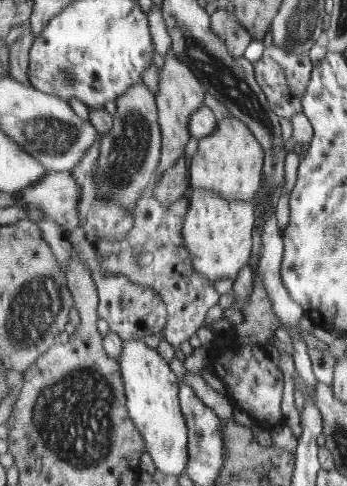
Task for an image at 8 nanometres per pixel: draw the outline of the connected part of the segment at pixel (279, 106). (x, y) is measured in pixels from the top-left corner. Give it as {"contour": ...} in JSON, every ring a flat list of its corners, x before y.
{"contour":[[272,44,264,49,264,53,254,64,256,65,257,81,261,89,264,89,272,110,276,111,279,117,289,120,293,115,302,113,302,98,314,68,308,53,289,54]]}

